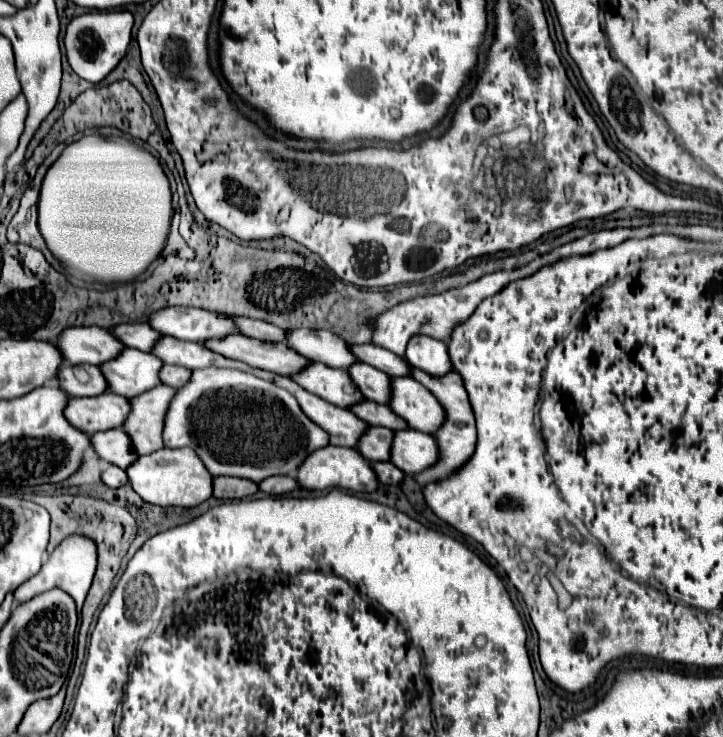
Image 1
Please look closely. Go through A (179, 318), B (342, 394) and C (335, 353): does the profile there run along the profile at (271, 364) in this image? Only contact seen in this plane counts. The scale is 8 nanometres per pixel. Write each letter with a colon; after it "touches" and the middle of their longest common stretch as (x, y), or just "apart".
A: touches (221, 338)
B: touches (301, 370)
C: touches (297, 352)

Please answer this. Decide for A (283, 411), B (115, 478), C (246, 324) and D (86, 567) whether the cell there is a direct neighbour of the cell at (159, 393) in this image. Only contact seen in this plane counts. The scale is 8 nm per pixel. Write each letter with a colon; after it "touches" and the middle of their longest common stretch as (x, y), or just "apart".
A: touches (164, 418)
B: apart
C: apart
D: apart

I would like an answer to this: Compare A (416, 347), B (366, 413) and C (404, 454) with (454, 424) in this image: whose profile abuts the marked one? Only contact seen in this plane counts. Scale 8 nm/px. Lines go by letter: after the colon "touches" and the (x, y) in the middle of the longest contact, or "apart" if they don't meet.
A: touches (429, 374)
B: apart
C: touches (436, 461)

